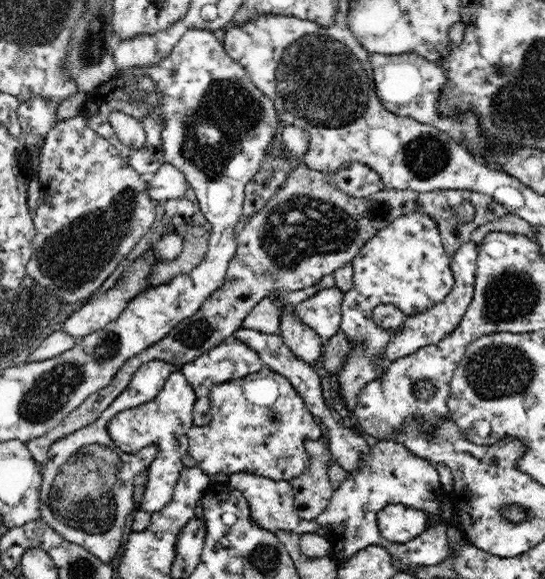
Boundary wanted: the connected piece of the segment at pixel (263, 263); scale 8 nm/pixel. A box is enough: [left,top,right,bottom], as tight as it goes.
[26,164,508,471]

